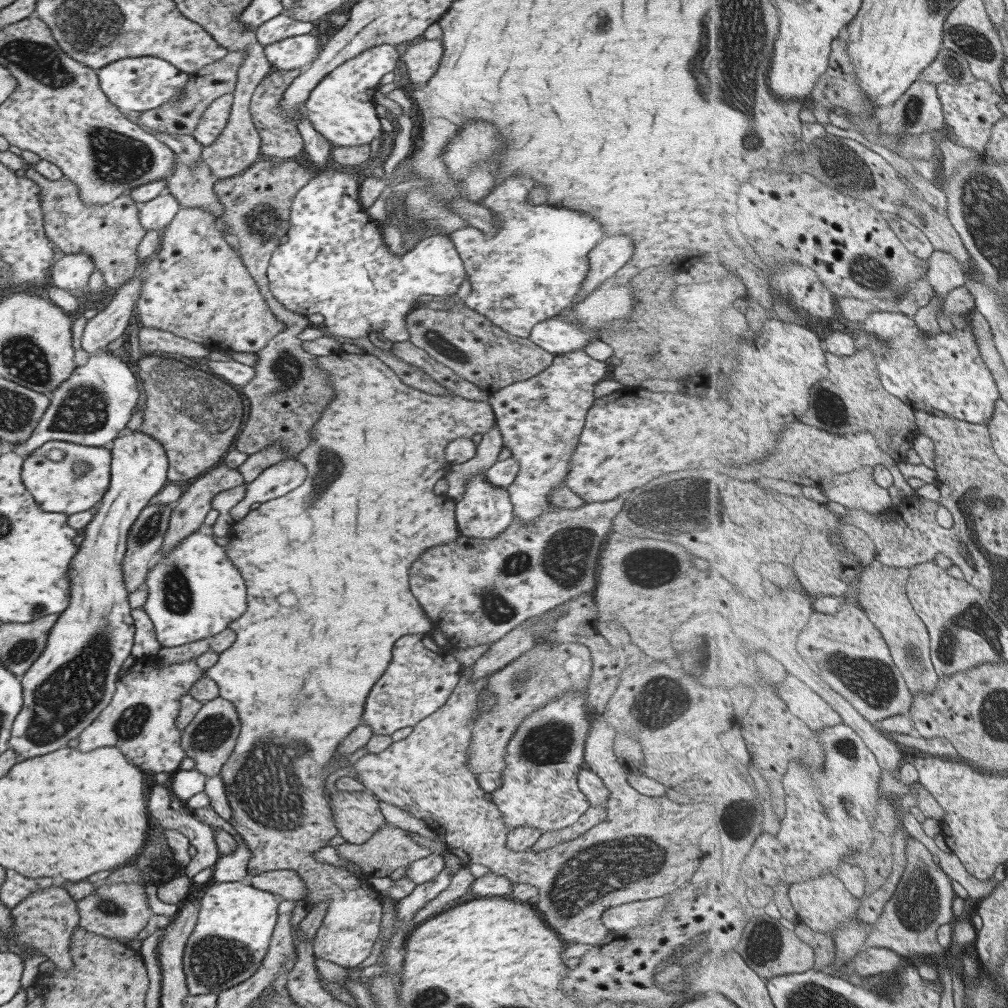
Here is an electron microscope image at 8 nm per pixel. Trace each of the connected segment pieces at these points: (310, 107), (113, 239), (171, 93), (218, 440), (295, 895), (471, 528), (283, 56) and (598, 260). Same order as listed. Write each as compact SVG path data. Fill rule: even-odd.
M381 45L358 54L352 61L344 62L322 80L304 104L306 120L312 122L332 147L344 149L354 146L376 145L384 136L380 117L376 113L374 95L385 74L394 71L401 61L398 50L392 45Z
M31 165L22 174L42 187L40 203L44 230L60 255L86 253L92 256L96 268L103 274L105 288L120 289L136 275L143 265L138 259L138 246L147 230L140 224L139 204L130 193L122 193L108 203L84 203L78 185L68 177L50 180Z
M140 56L136 58L122 58L104 68L96 70L100 88L106 96L123 112L144 112L154 110L166 102L176 102L185 94L187 83L191 76L182 72L162 58L154 56Z
M156 353L144 354L137 364L146 392L143 423L139 430L164 445L169 464L168 480L180 482L198 478L228 453L234 436L240 430L244 405L237 388L212 372L206 374L188 368L179 360Z
M273 870L249 876L247 882L258 890L266 890L286 901L303 900L308 895L308 886L294 870Z
M478 471L478 475L472 475L466 481L463 498L455 503L455 522L460 535L480 539L494 538L506 530L514 518L514 506L507 488L492 485L490 481L486 481L484 474L484 471Z
M292 36L264 47L266 59L274 66L274 71L290 71L304 68L317 60L321 45L318 36Z
M628 234L604 238L594 248L594 254L590 254L590 270L586 272L586 280L566 310L570 310L580 299L584 299L598 286L601 286L606 279L614 276L630 260L630 256L634 256L634 240Z

